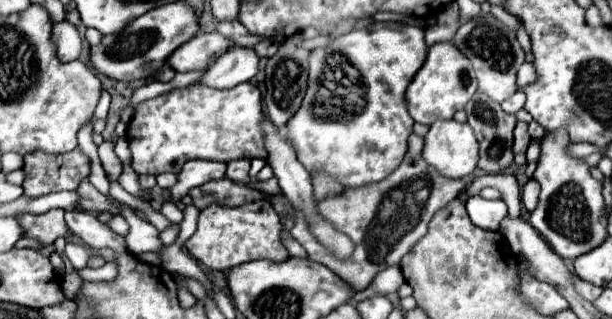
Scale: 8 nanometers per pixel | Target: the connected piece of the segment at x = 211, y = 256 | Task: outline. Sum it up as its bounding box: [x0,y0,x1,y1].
[186,201,290,271]

